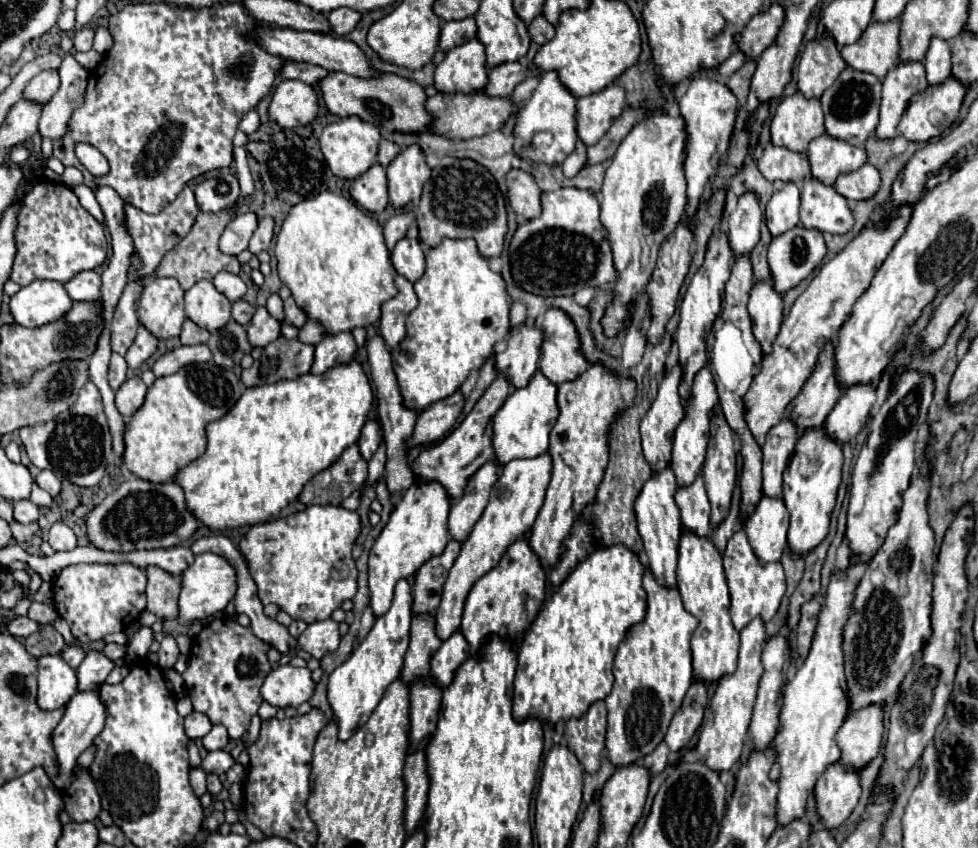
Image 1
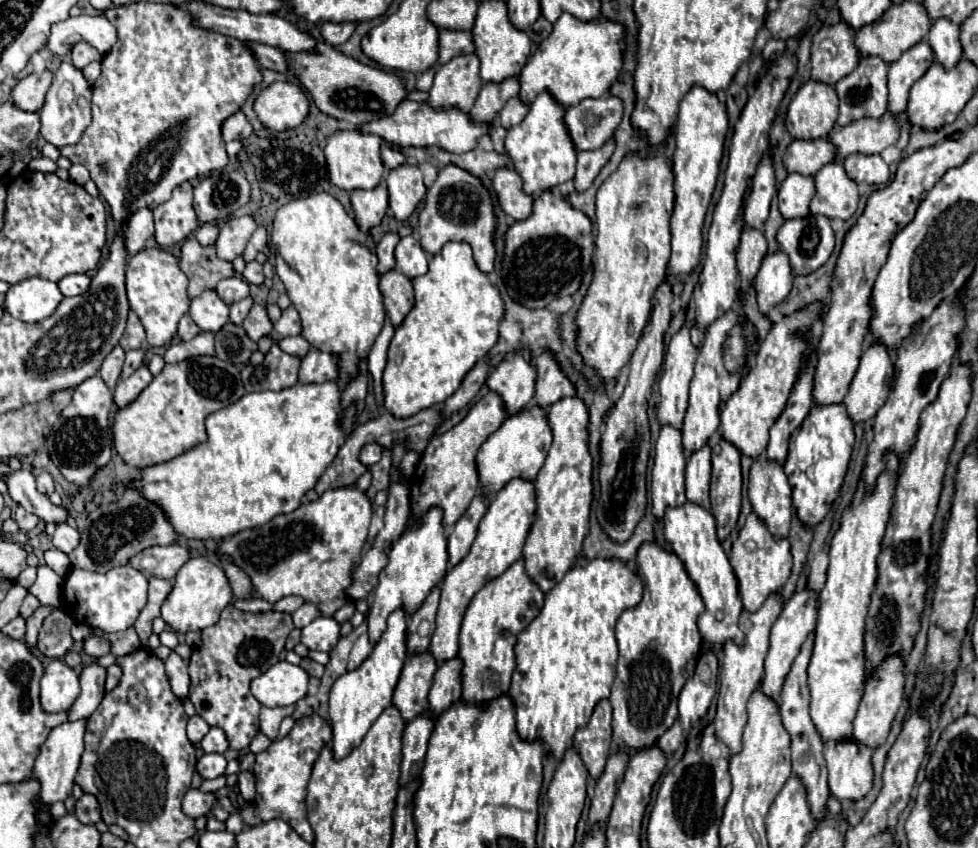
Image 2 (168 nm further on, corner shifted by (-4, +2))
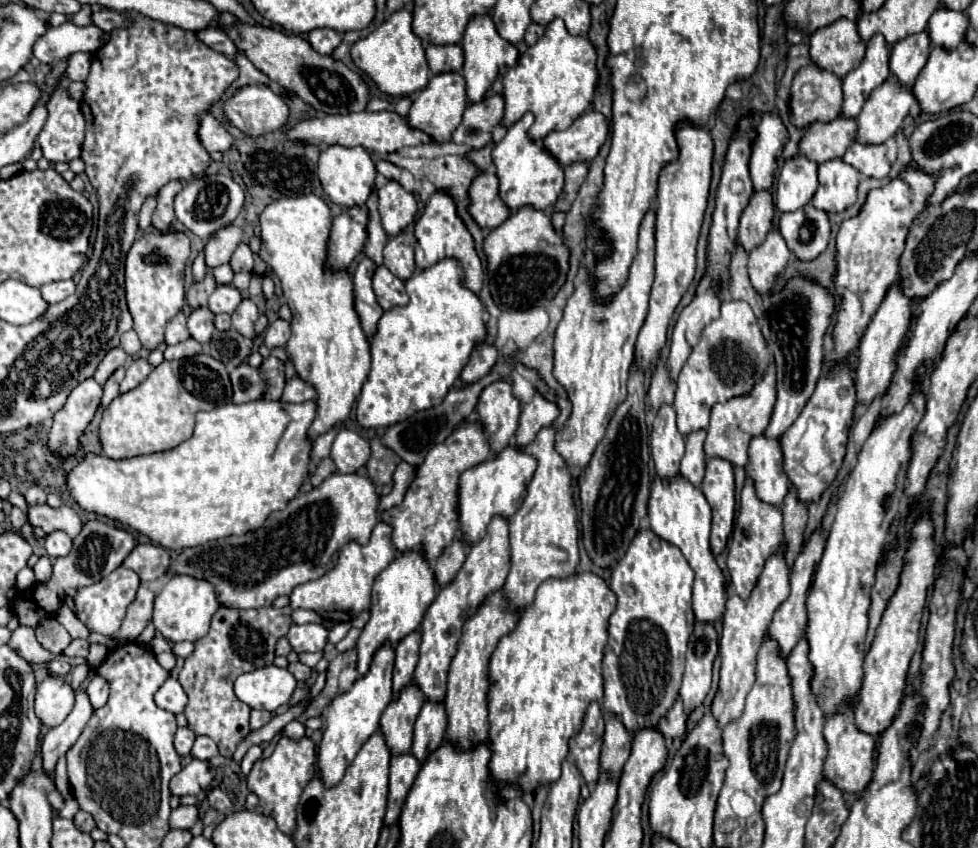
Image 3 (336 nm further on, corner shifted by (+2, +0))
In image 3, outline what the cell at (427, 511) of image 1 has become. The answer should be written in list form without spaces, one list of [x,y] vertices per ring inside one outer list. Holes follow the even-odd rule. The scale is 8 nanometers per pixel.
[[[416,551],[402,553],[400,557],[396,557],[396,561],[390,563],[390,567],[386,567],[382,571],[382,575],[376,579],[374,589],[372,589],[370,621],[362,629],[362,635],[356,645],[356,651],[358,651],[356,671],[360,677],[366,675],[374,653],[382,645],[386,645],[386,643],[396,645],[398,641],[402,641],[406,635],[410,635],[412,631],[416,631],[420,627],[426,609],[434,601],[434,595],[436,595],[434,573],[422,553],[416,553]]]

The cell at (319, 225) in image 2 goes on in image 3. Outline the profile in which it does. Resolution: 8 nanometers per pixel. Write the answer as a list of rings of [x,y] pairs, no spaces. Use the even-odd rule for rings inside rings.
[[[292,195],[292,197],[284,197],[284,199],[278,199],[278,201],[272,201],[272,203],[260,213],[260,227],[262,227],[262,251],[260,251],[260,253],[266,255],[266,263],[272,267],[274,275],[282,281],[284,295],[286,295],[288,305],[290,305],[290,311],[292,311],[292,315],[294,315],[292,323],[290,323],[290,325],[292,325],[292,337],[290,337],[290,341],[288,341],[288,345],[286,345],[286,353],[288,353],[288,357],[292,359],[292,365],[294,365],[296,375],[302,375],[302,379],[306,379],[306,383],[310,383],[310,385],[318,391],[318,397],[316,397],[316,417],[314,417],[314,421],[312,421],[312,425],[310,425],[310,429],[308,429],[308,441],[314,441],[316,437],[328,433],[332,427],[336,427],[336,425],[340,425],[340,423],[344,423],[344,421],[348,419],[350,409],[352,409],[356,397],[360,395],[362,385],[366,383],[368,373],[370,373],[370,343],[368,343],[368,339],[366,339],[366,335],[364,335],[364,331],[362,331],[362,327],[360,327],[360,319],[358,319],[358,315],[356,315],[356,311],[354,311],[352,279],[350,279],[350,275],[348,275],[346,271],[328,273],[328,271],[326,271],[326,265],[324,265],[324,261],[326,261],[326,241],[328,241],[328,235],[330,235],[330,225],[332,225],[330,209],[328,209],[328,205],[326,205],[320,197],[316,197],[316,195]]]

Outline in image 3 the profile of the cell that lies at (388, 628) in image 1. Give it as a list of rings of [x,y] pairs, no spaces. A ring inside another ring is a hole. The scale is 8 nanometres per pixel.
[[[384,645],[376,651],[370,671],[360,677],[348,693],[340,693],[326,707],[326,727],[324,737],[318,747],[318,775],[326,787],[334,787],[342,781],[346,767],[354,761],[360,747],[370,739],[372,733],[378,731],[380,715],[386,705],[392,701],[392,667],[394,667],[394,649]]]

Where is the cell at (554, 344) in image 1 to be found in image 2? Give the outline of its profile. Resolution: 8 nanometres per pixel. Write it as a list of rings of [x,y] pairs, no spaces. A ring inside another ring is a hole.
[[[542,353],[542,357],[536,357],[536,403],[544,409],[548,409],[552,403],[556,403],[562,397],[576,395],[574,383],[566,377],[560,363],[552,353]]]

